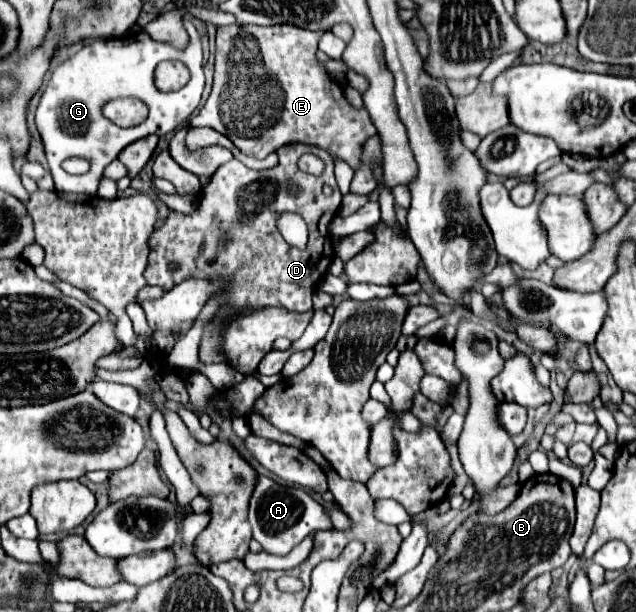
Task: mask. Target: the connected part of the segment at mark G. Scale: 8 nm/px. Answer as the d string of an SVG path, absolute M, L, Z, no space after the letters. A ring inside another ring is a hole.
M185 20L185 30L189 34L189 46L179 50L167 42L157 42L149 34L139 32L125 38L109 38L109 40L93 40L85 44L77 54L67 58L63 64L51 70L51 78L41 96L41 102L35 112L35 124L43 140L43 148L47 154L47 162L55 180L55 188L59 192L75 192L95 196L99 180L107 164L111 164L119 152L149 134L165 136L171 130L179 128L199 106L205 74L203 74L203 54L201 54L201 38L195 26ZM161 60L181 60L191 68L191 80L177 92L161 92L153 84L155 66ZM115 98L137 98L147 108L149 114L145 122L121 128L103 116L103 106ZM67 158L85 158L91 168L85 176L71 176L61 168L61 162Z

